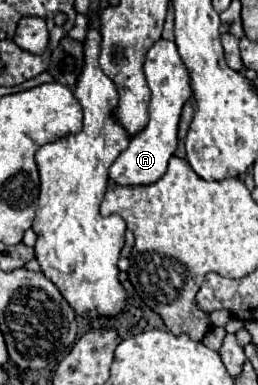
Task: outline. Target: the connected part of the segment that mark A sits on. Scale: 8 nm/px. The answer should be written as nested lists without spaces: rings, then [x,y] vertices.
[[[158,40],[146,54],[144,62],[144,74],[148,88],[152,92],[148,116],[148,126],[134,138],[130,138],[130,146],[118,156],[118,160],[110,166],[110,180],[114,180],[120,186],[150,186],[158,178],[164,176],[168,160],[172,158],[176,146],[178,146],[178,120],[184,102],[192,96],[190,88],[190,76],[180,60],[180,54],[176,50],[174,42]]]

